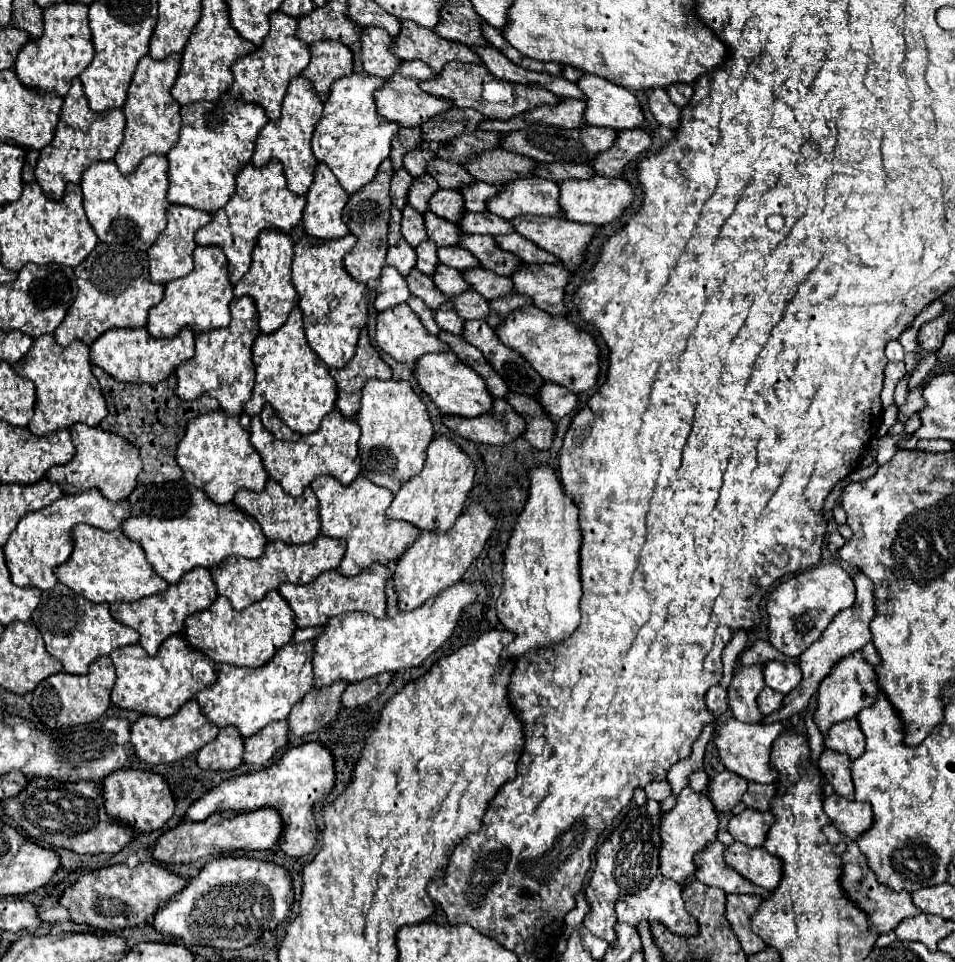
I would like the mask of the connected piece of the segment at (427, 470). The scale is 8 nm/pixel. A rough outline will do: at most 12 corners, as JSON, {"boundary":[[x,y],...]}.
{"boundary":[[437,436],[423,470],[387,516],[447,532],[473,488],[475,464]]}

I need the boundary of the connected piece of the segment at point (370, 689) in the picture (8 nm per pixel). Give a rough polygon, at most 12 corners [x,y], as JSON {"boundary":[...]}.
{"boundary":[[393,674],[351,682],[341,696],[345,708],[379,696]]}

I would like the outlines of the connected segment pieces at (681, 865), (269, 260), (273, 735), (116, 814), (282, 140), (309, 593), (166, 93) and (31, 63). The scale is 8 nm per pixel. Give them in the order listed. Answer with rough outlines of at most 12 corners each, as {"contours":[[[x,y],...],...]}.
{"contours":[[[683,788],[661,822],[661,874],[683,886],[717,814]],[[263,230],[235,298],[251,296],[263,334],[299,306],[295,242]],[[289,722],[265,726],[245,740],[243,762],[267,766],[289,744]],[[119,770],[101,780],[109,816],[139,832],[175,812],[165,776]],[[289,82],[281,118],[269,120],[251,162],[285,166],[305,196],[317,158],[311,134],[323,114],[313,84]],[[323,572],[279,594],[301,628],[345,612],[383,618],[393,572]],[[181,54],[139,60],[115,156],[131,174],[177,144]],[[51,4],[15,62],[25,86],[65,96],[95,54],[87,6]]]}

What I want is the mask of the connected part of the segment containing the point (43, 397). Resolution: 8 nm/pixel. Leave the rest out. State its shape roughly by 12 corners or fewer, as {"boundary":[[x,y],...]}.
{"boundary":[[35,338],[13,364],[37,386],[37,436],[99,426],[107,404],[89,346]]}

